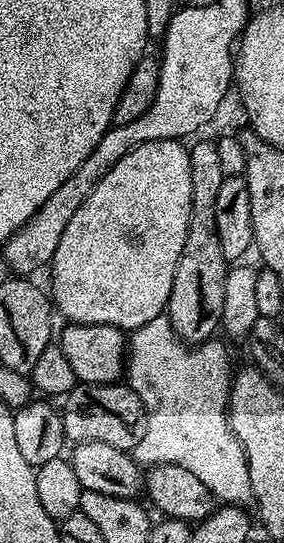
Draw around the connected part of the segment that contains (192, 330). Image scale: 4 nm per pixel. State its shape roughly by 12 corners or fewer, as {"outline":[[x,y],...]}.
{"outline":[[193,140],[190,223],[166,316],[189,345],[221,328],[230,262],[215,140]]}

